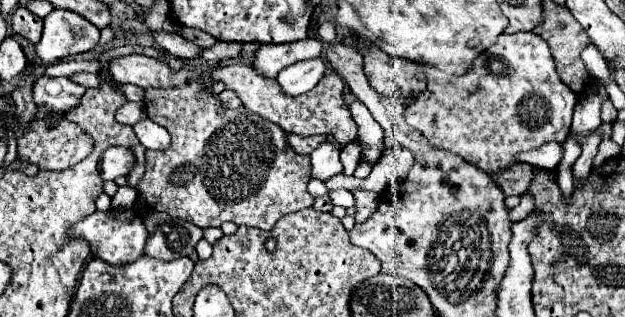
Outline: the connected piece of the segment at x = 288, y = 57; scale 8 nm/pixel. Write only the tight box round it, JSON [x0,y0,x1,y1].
[253,39,323,79]

